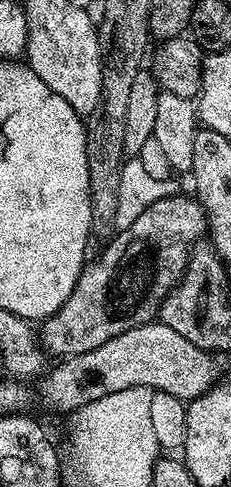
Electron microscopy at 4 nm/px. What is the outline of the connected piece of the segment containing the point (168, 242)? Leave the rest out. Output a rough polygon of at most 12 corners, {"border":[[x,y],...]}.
{"border":[[192,194],[155,201],[40,324],[57,357],[154,322],[206,235]]}

